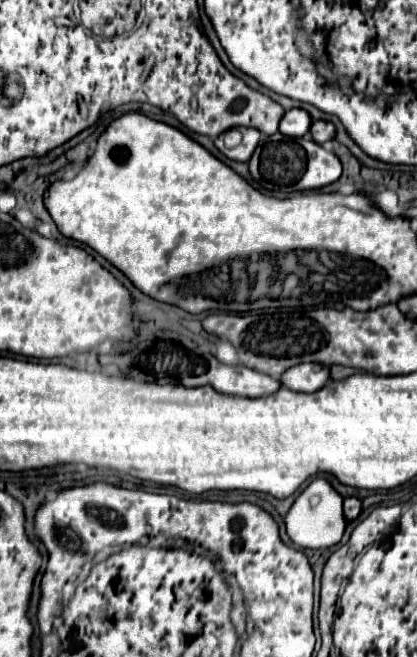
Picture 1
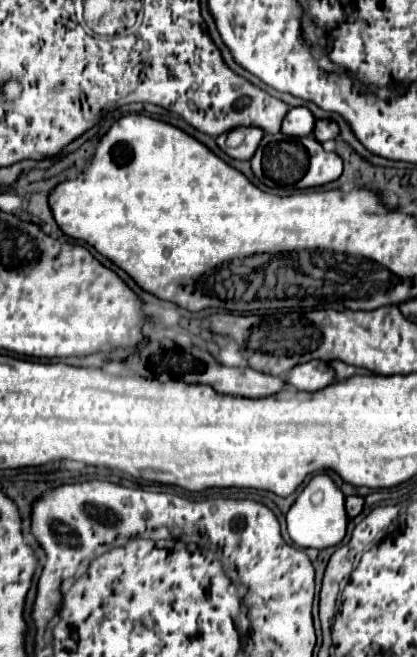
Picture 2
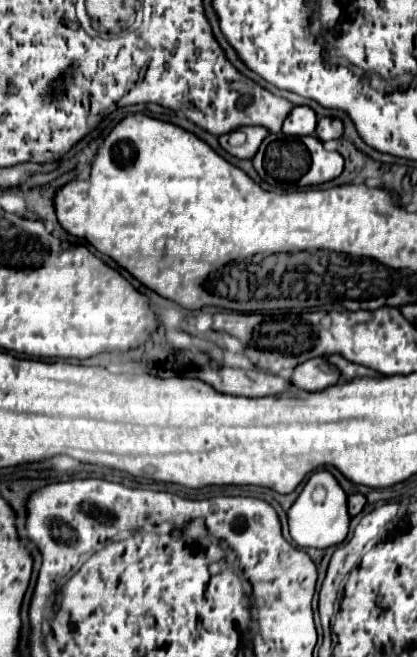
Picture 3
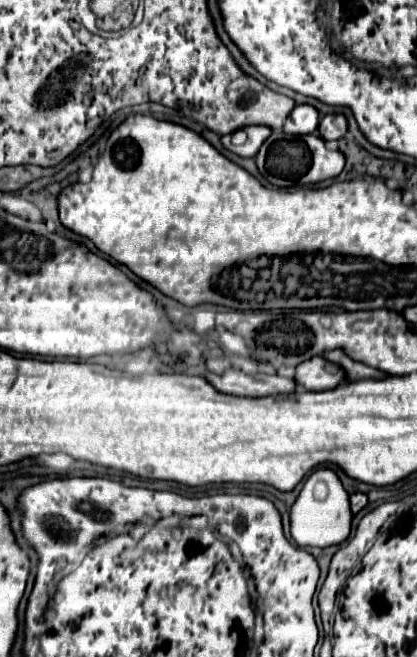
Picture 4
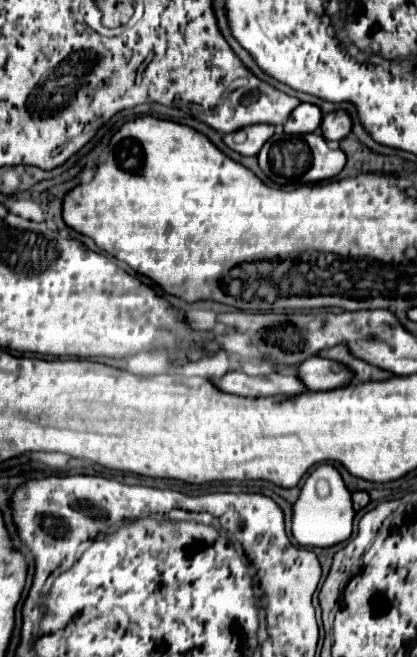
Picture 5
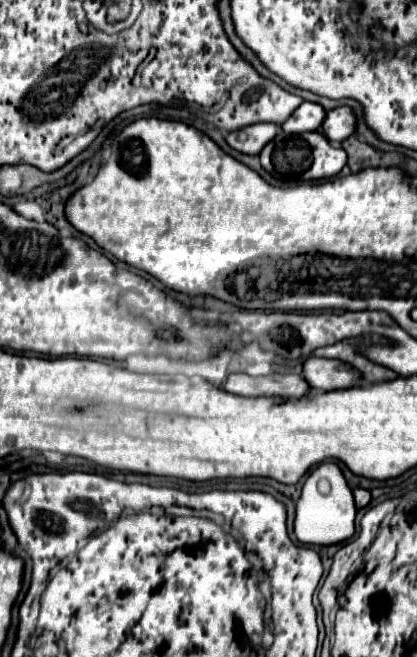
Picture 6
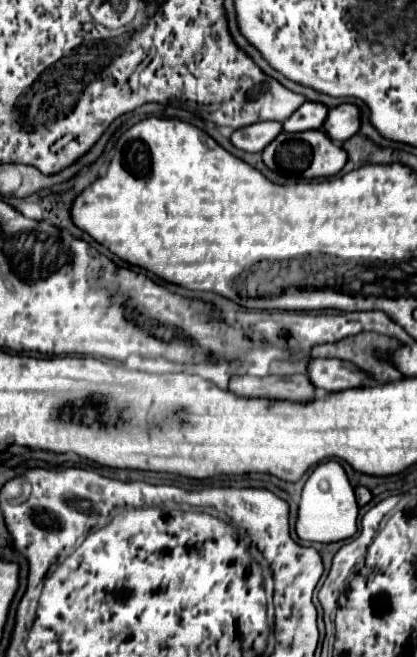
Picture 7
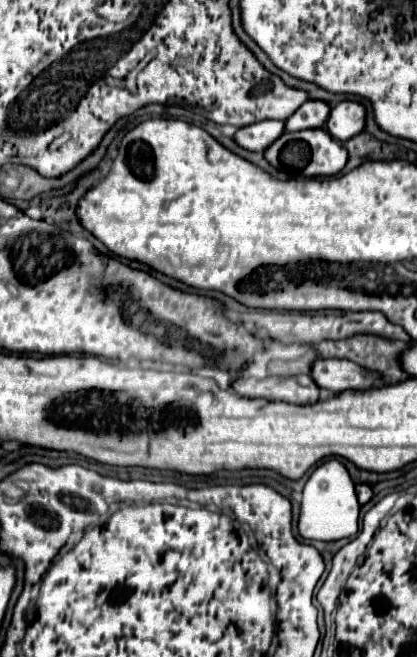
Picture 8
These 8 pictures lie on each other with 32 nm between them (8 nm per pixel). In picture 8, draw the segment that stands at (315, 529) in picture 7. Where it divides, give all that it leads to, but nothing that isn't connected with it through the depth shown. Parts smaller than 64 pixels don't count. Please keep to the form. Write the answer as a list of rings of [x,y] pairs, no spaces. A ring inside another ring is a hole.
[[[328,460],[320,464],[310,474],[302,492],[300,518],[298,518],[300,536],[306,540],[322,540],[322,542],[350,538],[358,532],[358,514],[360,514],[360,504],[356,498],[354,484],[348,476],[348,470],[338,460]]]

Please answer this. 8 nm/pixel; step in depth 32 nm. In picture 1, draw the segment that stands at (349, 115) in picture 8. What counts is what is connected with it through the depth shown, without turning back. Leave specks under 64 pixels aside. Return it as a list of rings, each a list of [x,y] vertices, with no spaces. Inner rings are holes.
[[[322,120],[312,122],[310,136],[312,136],[312,140],[316,140],[316,144],[324,144],[326,140],[332,140],[334,138],[334,124],[322,122]]]

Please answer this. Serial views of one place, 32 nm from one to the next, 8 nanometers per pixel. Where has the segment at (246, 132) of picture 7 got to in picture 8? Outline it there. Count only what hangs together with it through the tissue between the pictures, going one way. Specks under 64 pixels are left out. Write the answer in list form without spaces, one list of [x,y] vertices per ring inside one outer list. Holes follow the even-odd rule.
[[[264,120],[250,124],[248,128],[240,128],[234,134],[234,142],[250,152],[264,152],[280,134],[284,132],[284,122]]]

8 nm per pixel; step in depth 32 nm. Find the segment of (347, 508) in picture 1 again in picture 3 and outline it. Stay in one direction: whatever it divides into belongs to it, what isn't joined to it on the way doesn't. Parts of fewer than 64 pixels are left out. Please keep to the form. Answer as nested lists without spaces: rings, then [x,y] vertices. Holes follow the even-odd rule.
[[[352,494],[352,496],[348,496],[348,514],[350,514],[350,516],[356,516],[356,514],[364,508],[364,504],[366,504],[366,498],[364,498],[362,494]]]

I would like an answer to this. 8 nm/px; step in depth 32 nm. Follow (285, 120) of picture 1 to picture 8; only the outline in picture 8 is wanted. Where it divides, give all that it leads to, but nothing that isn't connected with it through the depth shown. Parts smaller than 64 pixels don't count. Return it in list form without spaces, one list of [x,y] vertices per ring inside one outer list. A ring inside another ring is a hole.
[[[322,100],[304,102],[284,124],[288,132],[300,132],[308,128],[324,128],[330,114],[330,106]]]

